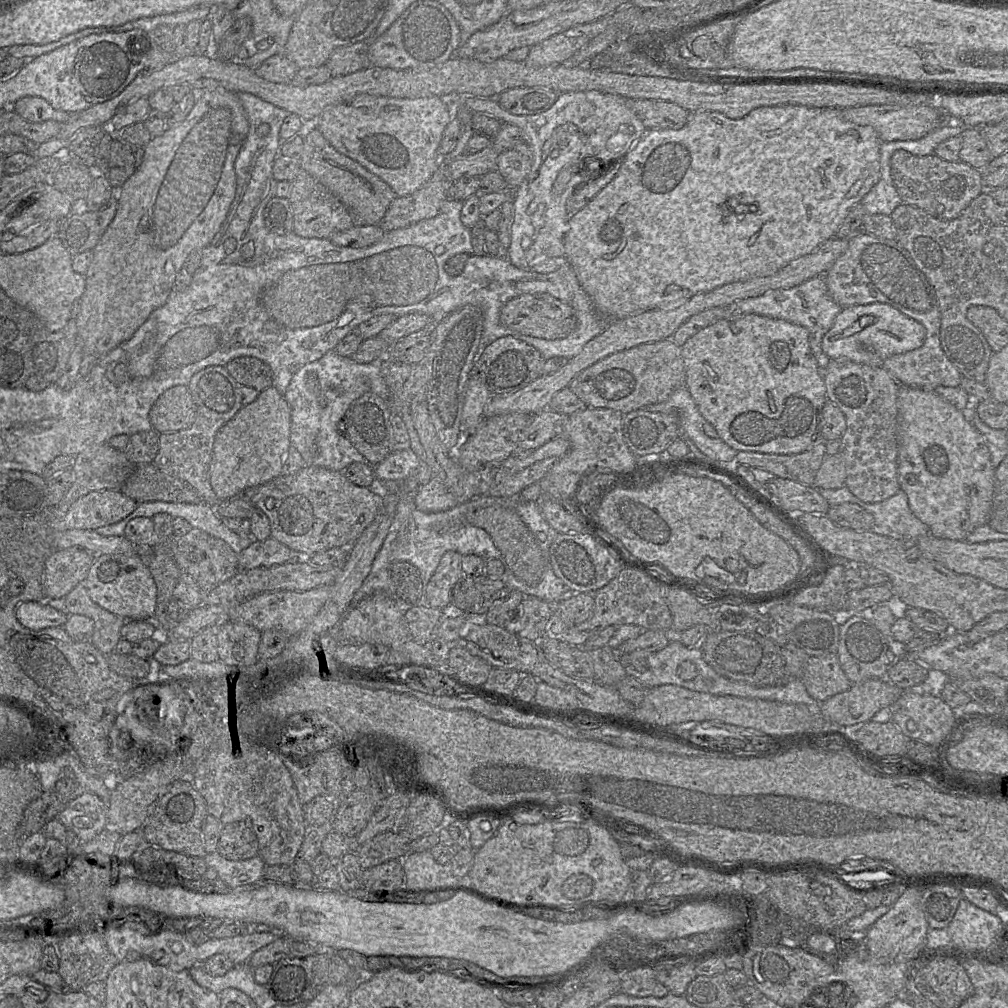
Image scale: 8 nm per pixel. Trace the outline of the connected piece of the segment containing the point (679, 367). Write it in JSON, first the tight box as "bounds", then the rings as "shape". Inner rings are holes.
{"bounds":[568,339,685,415],"shape":[[[664,339],[659,342],[641,344],[608,356],[581,371],[568,387],[589,408],[612,409],[625,415],[665,401],[674,390],[683,385],[685,385],[685,366],[681,356],[681,347],[671,339]]]}

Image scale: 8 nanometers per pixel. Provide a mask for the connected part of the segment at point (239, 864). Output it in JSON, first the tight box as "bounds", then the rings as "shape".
{"bounds":[204,851,267,889],"shape":[[[215,851],[207,853],[204,860],[208,867],[213,867],[217,871],[218,878],[231,889],[267,881],[263,880],[265,863],[258,855],[246,860],[229,860]]]}

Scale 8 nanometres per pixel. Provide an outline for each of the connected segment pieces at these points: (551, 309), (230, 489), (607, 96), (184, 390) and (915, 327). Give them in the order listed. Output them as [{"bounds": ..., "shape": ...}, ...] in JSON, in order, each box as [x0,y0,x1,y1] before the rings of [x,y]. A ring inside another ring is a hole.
[{"bounds":[500,294,577,340],"shape":[[[522,294],[508,300],[500,311],[500,323],[520,334],[546,340],[564,339],[577,327],[577,316],[570,304],[549,294]]]},{"bounds":[210,386,291,501],"shape":[[[274,386],[261,391],[249,405],[242,408],[217,433],[210,464],[210,484],[220,501],[237,497],[245,488],[270,481],[281,474],[284,458],[291,447],[291,408],[284,395]]]},{"bounds":[461,90,647,270],"shape":[[[597,90],[558,93],[557,100],[548,110],[533,115],[511,114],[493,98],[461,98],[472,112],[486,113],[502,123],[519,127],[532,152],[529,174],[517,189],[510,190],[514,219],[507,259],[522,270],[531,270],[550,258],[565,259],[564,237],[570,219],[566,209],[568,198],[590,176],[624,158],[647,131],[642,121],[627,107],[627,98]],[[564,169],[572,178],[560,195],[553,195],[553,184]]]},{"bounds":[149,385,197,434],"shape":[[[187,385],[166,390],[153,404],[149,417],[159,434],[189,428],[195,421],[197,407]]]},{"bounds":[821,302,926,367],"shape":[[[877,302],[842,308],[824,335],[821,346],[830,359],[846,358],[855,363],[881,367],[890,356],[921,347],[925,337],[926,330],[921,323],[886,303]]]}]

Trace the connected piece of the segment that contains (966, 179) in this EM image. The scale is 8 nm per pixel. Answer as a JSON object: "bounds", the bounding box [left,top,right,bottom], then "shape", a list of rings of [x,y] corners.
{"bounds":[890,150,984,220],"shape":[[[905,150],[895,151],[890,160],[891,176],[902,204],[922,209],[939,220],[959,216],[970,202],[984,191],[981,172],[962,162],[949,162],[934,153],[915,156]]]}

